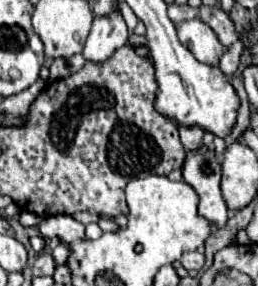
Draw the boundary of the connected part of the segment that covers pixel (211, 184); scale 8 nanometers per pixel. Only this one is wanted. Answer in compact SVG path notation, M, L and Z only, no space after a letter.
M199 147L197 151L187 151L187 161L183 165L183 179L199 195L199 215L211 225L223 227L227 223L227 205L223 201L221 183L221 161L213 151Z

